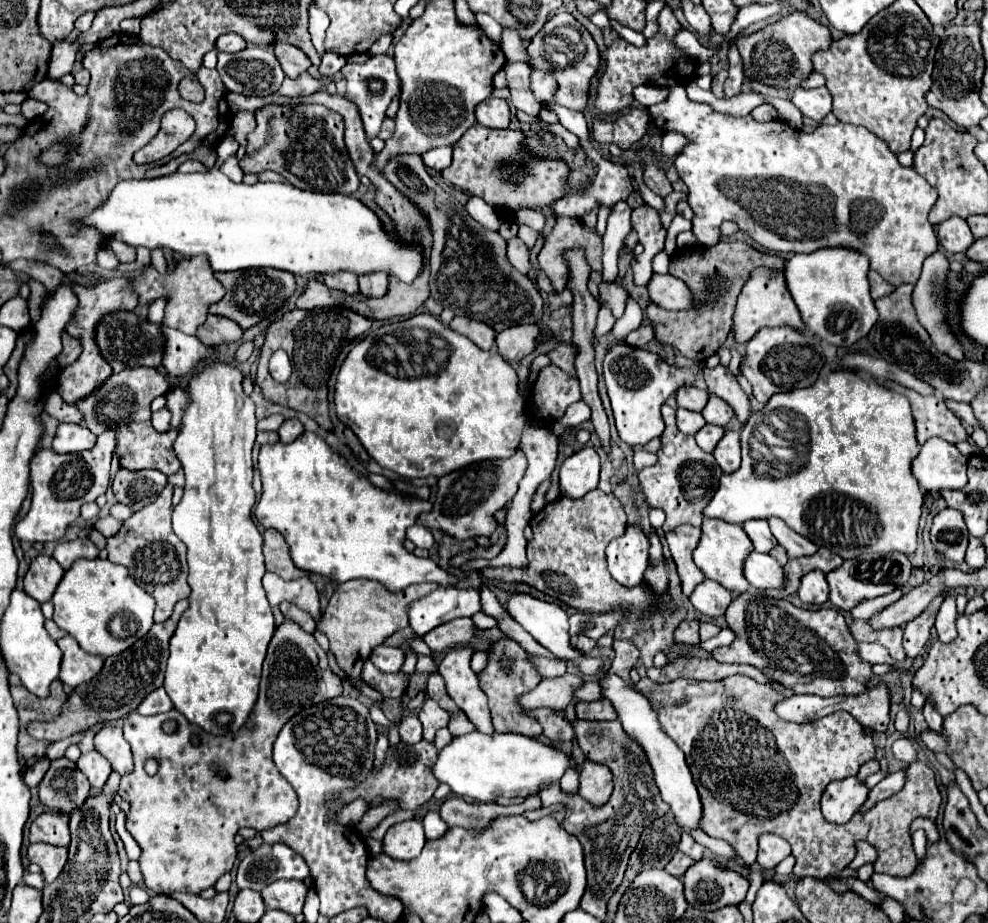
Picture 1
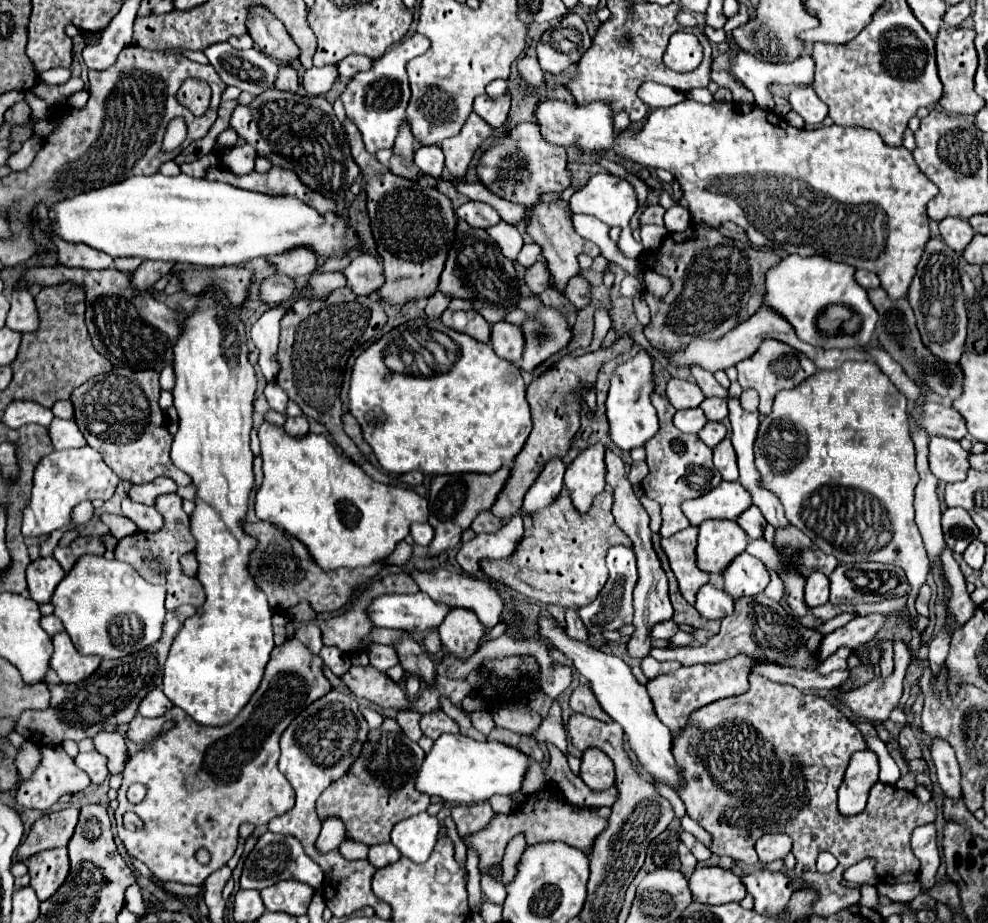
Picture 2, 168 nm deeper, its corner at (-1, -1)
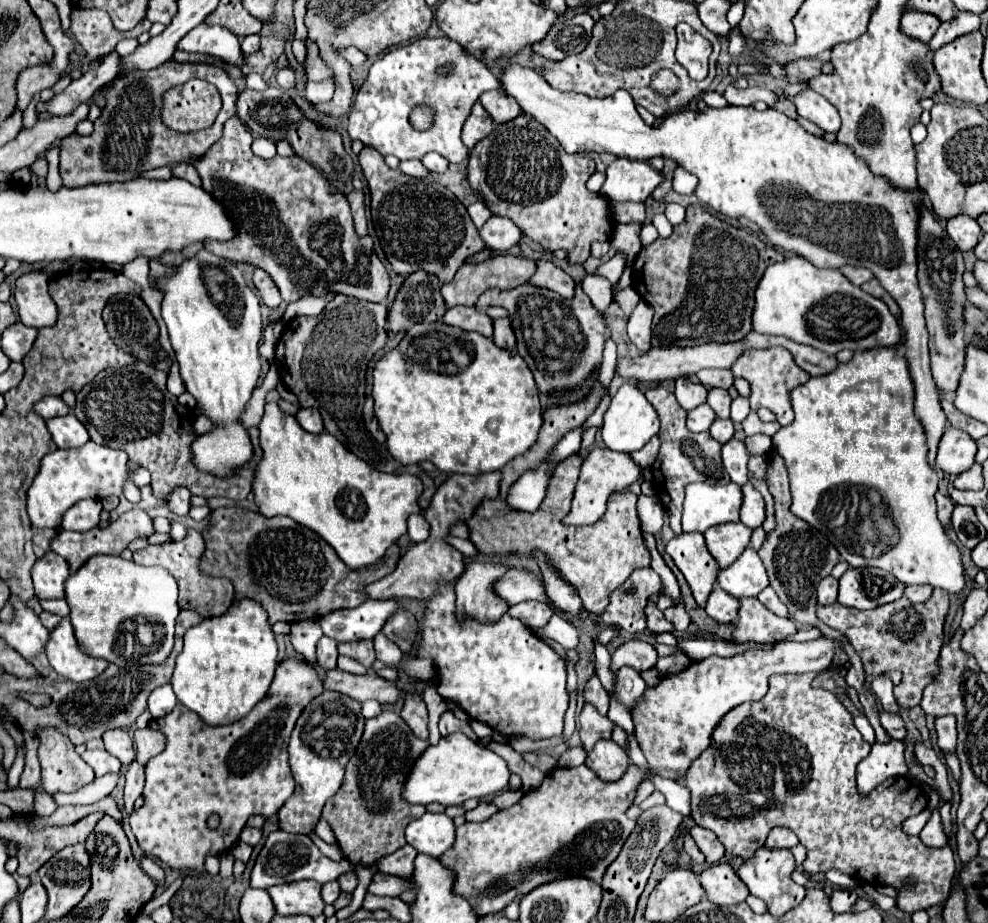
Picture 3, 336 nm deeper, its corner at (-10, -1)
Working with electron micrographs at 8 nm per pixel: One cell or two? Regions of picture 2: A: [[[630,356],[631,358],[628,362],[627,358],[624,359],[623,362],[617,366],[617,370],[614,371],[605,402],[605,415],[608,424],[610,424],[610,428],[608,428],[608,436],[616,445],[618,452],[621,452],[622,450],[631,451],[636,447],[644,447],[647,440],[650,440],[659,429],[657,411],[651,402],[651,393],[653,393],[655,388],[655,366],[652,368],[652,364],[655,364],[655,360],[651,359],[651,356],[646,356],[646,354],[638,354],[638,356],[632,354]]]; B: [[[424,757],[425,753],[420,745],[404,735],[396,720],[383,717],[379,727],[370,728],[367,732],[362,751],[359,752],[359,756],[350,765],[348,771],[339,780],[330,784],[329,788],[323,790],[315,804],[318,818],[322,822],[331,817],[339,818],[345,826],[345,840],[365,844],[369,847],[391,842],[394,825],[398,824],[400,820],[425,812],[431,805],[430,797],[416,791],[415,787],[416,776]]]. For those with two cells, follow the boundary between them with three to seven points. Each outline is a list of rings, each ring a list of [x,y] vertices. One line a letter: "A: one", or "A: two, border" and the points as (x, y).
A: one
B: one

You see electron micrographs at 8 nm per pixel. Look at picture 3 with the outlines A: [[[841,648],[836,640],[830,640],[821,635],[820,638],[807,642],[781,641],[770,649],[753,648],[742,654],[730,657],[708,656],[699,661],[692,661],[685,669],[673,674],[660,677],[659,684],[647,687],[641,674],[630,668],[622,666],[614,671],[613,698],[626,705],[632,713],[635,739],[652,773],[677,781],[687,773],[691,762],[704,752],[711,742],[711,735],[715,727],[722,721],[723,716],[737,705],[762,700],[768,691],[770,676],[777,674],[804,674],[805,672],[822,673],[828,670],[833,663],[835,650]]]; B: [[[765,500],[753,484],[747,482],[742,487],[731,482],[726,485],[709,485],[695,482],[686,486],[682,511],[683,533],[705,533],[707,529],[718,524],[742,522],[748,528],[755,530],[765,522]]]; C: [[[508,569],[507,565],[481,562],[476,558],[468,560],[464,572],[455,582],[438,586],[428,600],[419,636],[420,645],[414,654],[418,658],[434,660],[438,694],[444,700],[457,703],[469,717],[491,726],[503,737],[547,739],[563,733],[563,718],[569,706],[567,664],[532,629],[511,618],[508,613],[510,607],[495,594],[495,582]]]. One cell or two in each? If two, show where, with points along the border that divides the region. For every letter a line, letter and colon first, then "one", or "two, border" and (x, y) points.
A: two, border (648, 687), (644, 691), (642, 699), (631, 711)
B: two, border (741, 487), (741, 504), (740, 520)
C: two, border (455, 582), (454, 613), (459, 620), (470, 618), (480, 623), (492, 623), (507, 613)

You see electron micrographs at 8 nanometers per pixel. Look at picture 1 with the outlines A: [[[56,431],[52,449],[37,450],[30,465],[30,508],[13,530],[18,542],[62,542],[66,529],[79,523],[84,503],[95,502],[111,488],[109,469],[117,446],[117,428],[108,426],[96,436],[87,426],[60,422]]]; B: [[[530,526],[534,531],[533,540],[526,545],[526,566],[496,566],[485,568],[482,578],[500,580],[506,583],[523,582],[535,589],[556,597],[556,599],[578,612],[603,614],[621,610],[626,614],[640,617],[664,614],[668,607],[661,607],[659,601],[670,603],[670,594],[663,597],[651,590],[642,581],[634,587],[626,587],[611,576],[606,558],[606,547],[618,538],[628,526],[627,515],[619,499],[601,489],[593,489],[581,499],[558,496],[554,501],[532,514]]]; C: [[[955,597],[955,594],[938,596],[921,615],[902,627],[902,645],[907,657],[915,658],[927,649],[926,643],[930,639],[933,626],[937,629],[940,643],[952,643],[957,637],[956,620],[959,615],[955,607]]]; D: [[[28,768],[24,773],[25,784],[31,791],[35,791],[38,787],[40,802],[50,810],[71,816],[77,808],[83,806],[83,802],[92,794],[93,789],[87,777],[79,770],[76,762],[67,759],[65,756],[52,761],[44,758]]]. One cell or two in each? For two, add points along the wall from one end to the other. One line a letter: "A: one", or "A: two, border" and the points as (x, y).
A: two, border (97, 436), (95, 445), (91, 449), (66, 453), (56, 452), (51, 449)
B: one
C: two, border (944, 596), (936, 612), (934, 625)
D: two, border (51, 761), (44, 774), (38, 787)

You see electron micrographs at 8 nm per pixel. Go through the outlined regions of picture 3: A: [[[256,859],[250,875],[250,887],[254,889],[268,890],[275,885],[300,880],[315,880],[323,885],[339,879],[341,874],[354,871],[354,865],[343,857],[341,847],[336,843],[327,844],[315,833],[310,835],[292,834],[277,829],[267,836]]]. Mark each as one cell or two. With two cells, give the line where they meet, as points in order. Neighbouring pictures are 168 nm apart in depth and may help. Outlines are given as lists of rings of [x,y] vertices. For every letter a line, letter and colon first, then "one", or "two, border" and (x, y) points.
A: two, border (308, 835), (316, 847), (329, 858), (337, 861), (343, 858)

